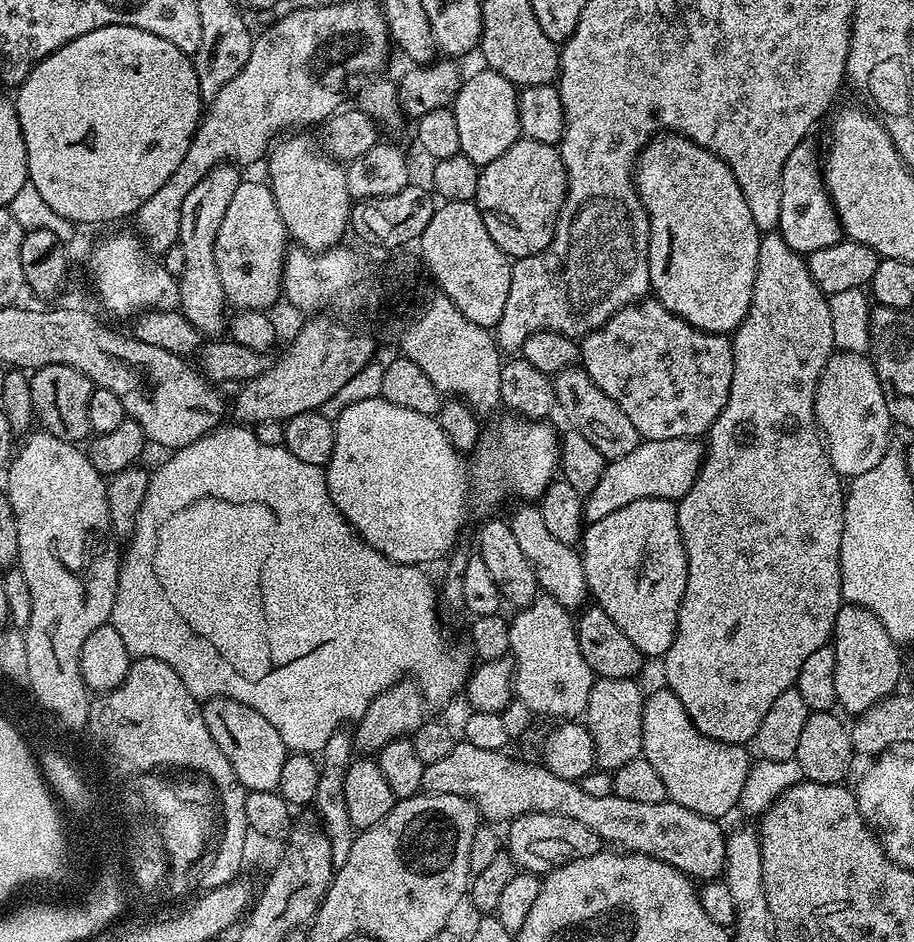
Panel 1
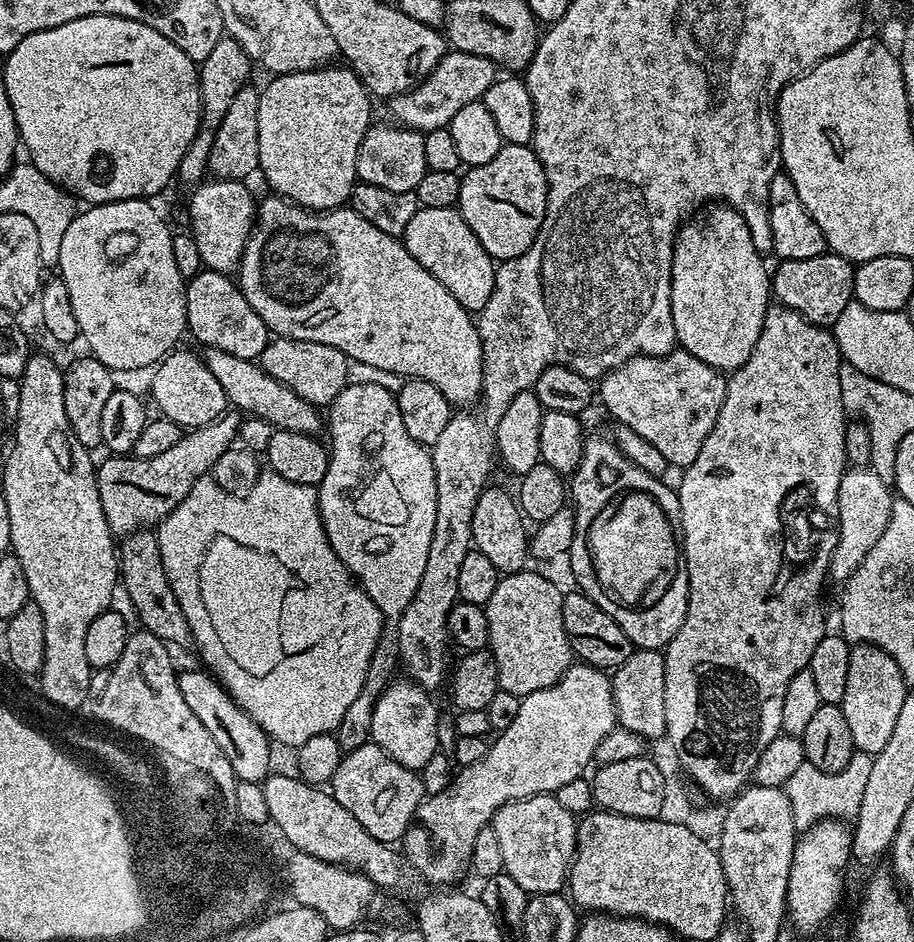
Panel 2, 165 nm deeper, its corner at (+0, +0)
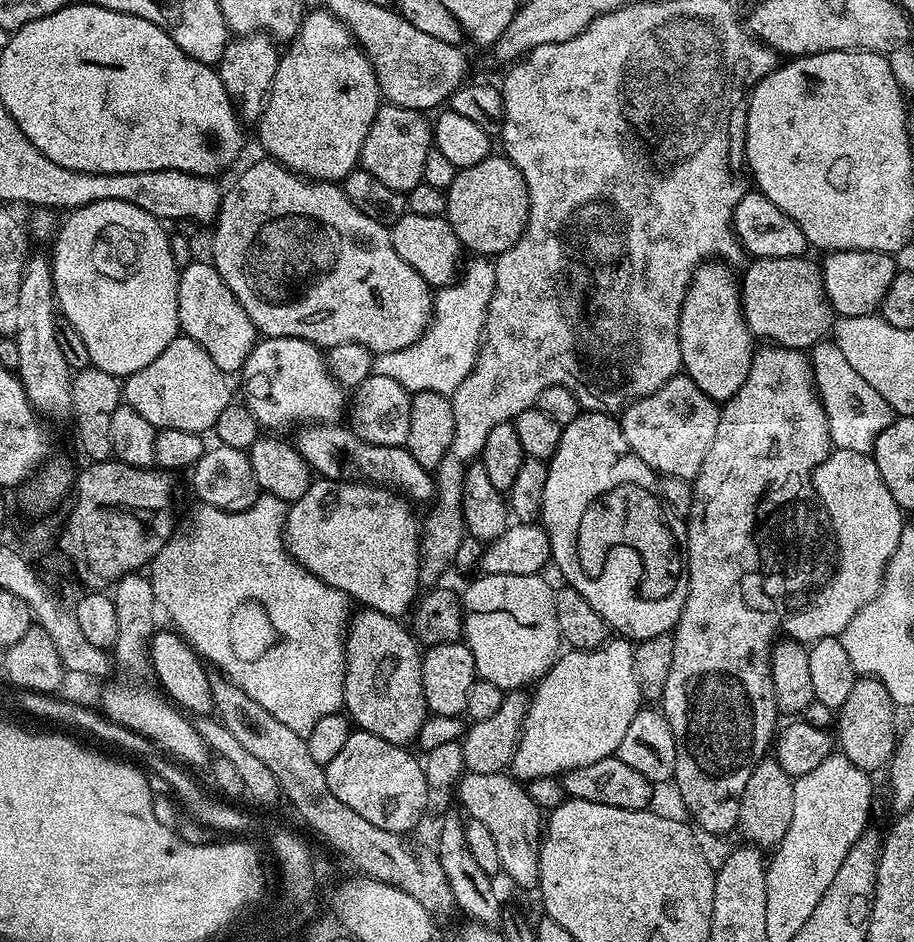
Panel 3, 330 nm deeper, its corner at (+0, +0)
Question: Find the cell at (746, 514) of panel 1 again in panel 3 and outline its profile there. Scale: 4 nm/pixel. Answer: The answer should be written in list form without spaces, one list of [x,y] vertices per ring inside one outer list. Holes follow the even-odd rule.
[[[764,346],[761,352],[759,349],[752,357],[750,374],[742,390],[732,400],[723,401],[714,446],[710,446],[706,462],[702,462],[699,474],[694,477],[696,501],[692,503],[692,513],[686,517],[688,597],[672,636],[674,662],[670,662],[670,674],[662,693],[662,711],[676,743],[674,785],[680,791],[681,802],[696,819],[695,827],[705,828],[716,836],[739,825],[742,790],[746,790],[754,766],[765,759],[764,751],[770,748],[777,731],[778,709],[770,666],[772,646],[778,636],[774,620],[746,614],[744,602],[732,598],[732,584],[740,584],[738,576],[754,566],[750,550],[754,502],[766,480],[786,476],[786,470],[813,472],[833,450],[834,441],[828,433],[826,410],[816,392],[811,359],[794,348]]]

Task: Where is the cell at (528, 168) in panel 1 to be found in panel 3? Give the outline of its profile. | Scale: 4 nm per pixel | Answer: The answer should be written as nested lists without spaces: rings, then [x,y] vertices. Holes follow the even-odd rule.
[[[490,154],[475,166],[459,169],[446,189],[446,218],[461,245],[480,258],[495,258],[522,238],[528,221],[530,198],[526,178],[503,154]]]

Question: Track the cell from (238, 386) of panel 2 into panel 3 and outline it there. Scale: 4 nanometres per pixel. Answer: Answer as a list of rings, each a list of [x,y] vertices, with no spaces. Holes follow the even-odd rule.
[[[343,423],[313,425],[296,440],[302,458],[317,477],[334,480],[338,484],[369,484],[391,490],[409,501],[432,500],[434,476],[429,469],[418,466],[407,447],[399,444],[371,444],[351,427]]]

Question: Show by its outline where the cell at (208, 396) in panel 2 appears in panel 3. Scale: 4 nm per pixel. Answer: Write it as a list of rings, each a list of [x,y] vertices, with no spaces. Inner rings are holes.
[[[177,334],[170,346],[132,377],[125,379],[123,391],[127,393],[126,402],[136,408],[146,422],[157,428],[177,428],[191,432],[207,433],[218,422],[218,414],[233,403],[232,388],[228,385],[229,373],[218,370],[210,354],[198,346],[189,336]],[[128,392],[132,392],[128,396]]]

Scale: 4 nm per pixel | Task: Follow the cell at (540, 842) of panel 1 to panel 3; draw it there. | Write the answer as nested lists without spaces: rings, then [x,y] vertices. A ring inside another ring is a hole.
[[[465,771],[454,793],[471,819],[482,822],[498,845],[500,872],[517,880],[524,888],[535,889],[540,882],[540,841],[542,839],[542,809],[532,801],[519,779],[508,777],[507,771],[478,774]]]

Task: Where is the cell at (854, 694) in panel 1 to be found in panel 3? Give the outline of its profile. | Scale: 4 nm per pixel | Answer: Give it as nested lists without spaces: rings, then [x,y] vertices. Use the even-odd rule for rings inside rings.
[[[860,676],[854,682],[854,690],[842,702],[838,715],[834,720],[834,736],[838,741],[839,751],[858,770],[869,774],[887,769],[898,739],[898,724],[896,728],[897,701],[890,698],[890,690],[882,686],[880,681],[873,680],[871,676]]]

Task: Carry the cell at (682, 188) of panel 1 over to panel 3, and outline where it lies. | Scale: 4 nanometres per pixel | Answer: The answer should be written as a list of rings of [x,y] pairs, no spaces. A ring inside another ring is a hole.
[[[708,262],[697,268],[692,276],[692,283],[688,288],[688,296],[684,299],[684,306],[680,311],[680,362],[683,371],[711,400],[723,402],[732,400],[738,390],[746,382],[750,374],[752,357],[754,355],[754,337],[748,324],[744,321],[744,311],[740,305],[740,286],[737,277],[732,277],[729,269],[718,262]]]

